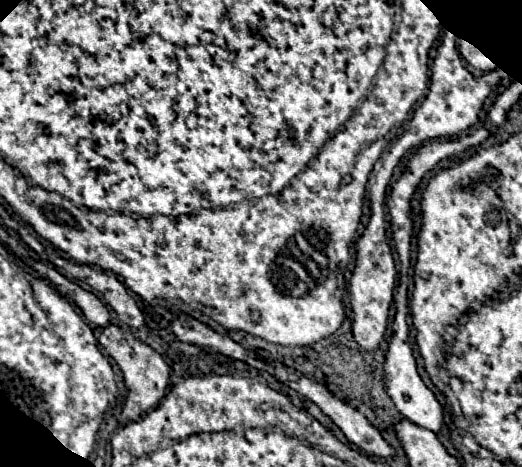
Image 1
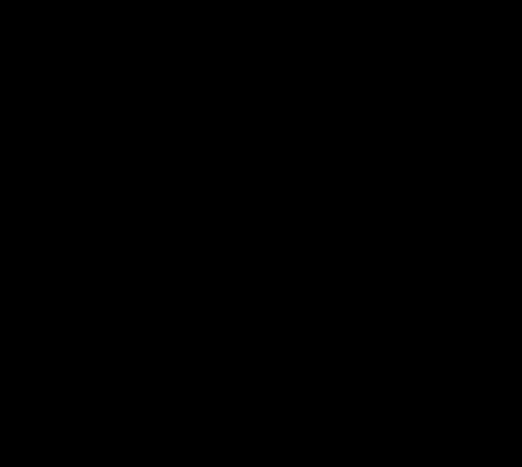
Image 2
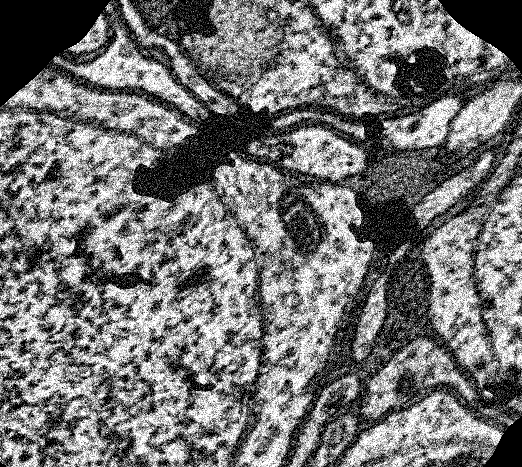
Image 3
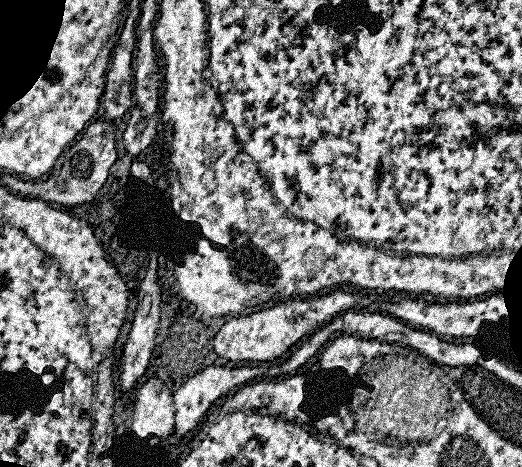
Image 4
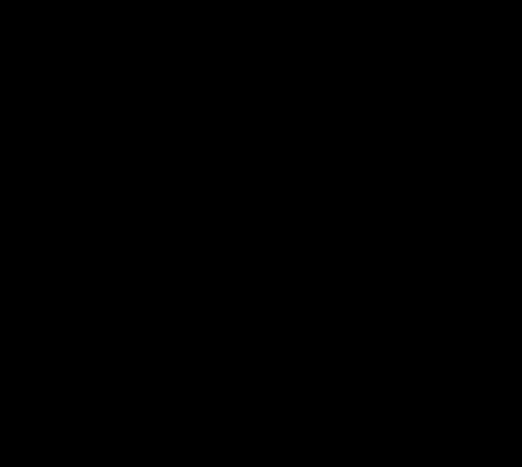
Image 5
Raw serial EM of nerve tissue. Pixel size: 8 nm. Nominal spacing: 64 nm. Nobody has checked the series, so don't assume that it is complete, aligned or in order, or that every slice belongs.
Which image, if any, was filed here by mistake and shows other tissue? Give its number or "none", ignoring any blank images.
none

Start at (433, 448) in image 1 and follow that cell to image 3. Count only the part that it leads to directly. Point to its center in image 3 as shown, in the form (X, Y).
(484, 117)

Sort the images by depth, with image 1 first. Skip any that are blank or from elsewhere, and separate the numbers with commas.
1, 3, 4

